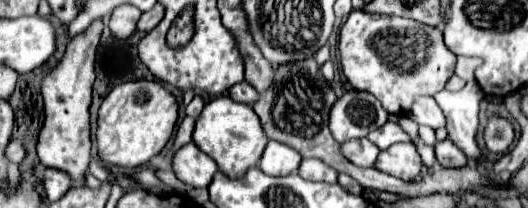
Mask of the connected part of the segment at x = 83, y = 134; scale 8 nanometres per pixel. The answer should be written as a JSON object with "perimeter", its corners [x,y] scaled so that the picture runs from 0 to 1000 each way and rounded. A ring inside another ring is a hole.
{"perimeter":[[[178,96],[155,163],[140,173],[129,212],[129,240],[114,308],[83,375],[80,462],[83,462],[83,606],[72,673],[72,760],[80,798],[121,817],[136,865],[155,894],[159,837],[167,827],[170,779],[170,490],[174,490],[174,394],[178,394],[178,269],[189,212],[197,115]]]}

